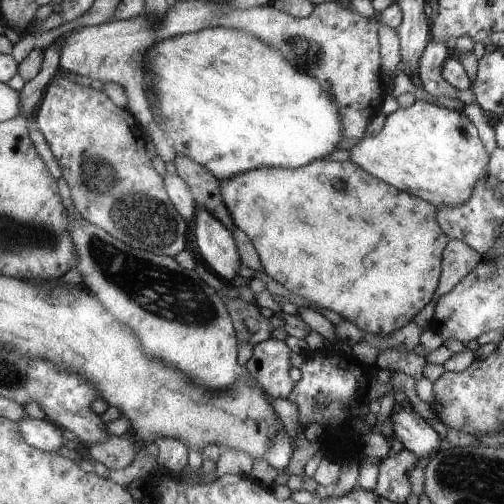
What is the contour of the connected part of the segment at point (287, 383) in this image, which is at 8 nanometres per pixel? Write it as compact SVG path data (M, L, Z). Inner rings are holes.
M272 337L253 345L252 356L244 367L273 399L289 398L295 385L288 373L292 367L290 356L292 351L286 342Z

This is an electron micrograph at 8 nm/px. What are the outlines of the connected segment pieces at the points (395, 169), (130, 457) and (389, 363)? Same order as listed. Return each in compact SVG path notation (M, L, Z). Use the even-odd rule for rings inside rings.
M422 98L414 99L409 107L400 107L389 114L380 133L371 138L362 137L360 143L350 150L350 154L349 160L369 171L371 175L390 183L398 190L425 199L440 209L465 203L477 182L487 176L488 152L478 138L476 126L464 116L463 111L449 110Z
M108 435L104 442L88 445L88 452L110 471L124 470L133 463L136 456L134 444L121 435Z
M401 346L379 352L374 365L377 369L406 372L419 380L423 377L423 368L426 363L426 357L417 356L413 351Z

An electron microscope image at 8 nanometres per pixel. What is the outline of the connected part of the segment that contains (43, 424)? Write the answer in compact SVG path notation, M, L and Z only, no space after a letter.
M26 417L19 423L19 430L30 446L47 453L58 453L64 446L72 446L62 435L63 429L57 424L44 419L31 419Z

